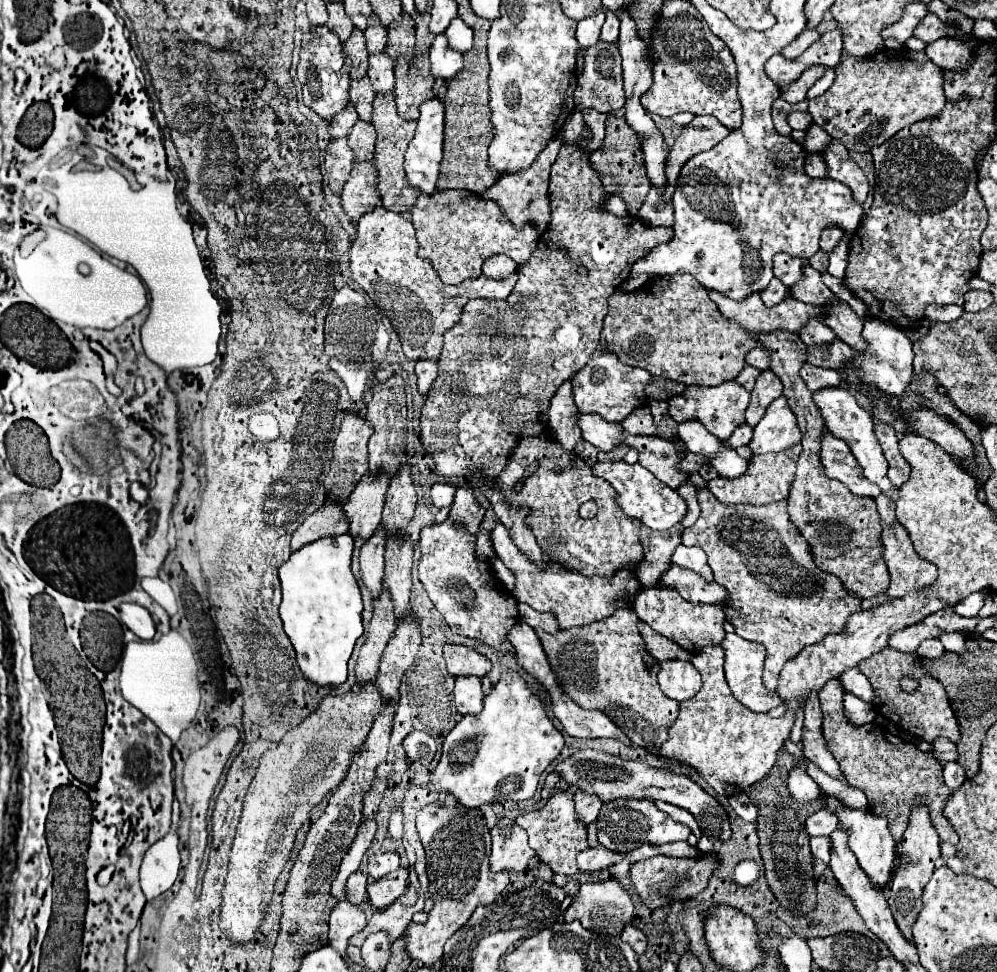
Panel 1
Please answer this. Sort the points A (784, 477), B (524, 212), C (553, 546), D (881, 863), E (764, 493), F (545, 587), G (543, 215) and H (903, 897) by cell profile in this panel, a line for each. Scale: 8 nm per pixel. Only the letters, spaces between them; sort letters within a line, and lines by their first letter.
A E
B G
C
D
F
H

